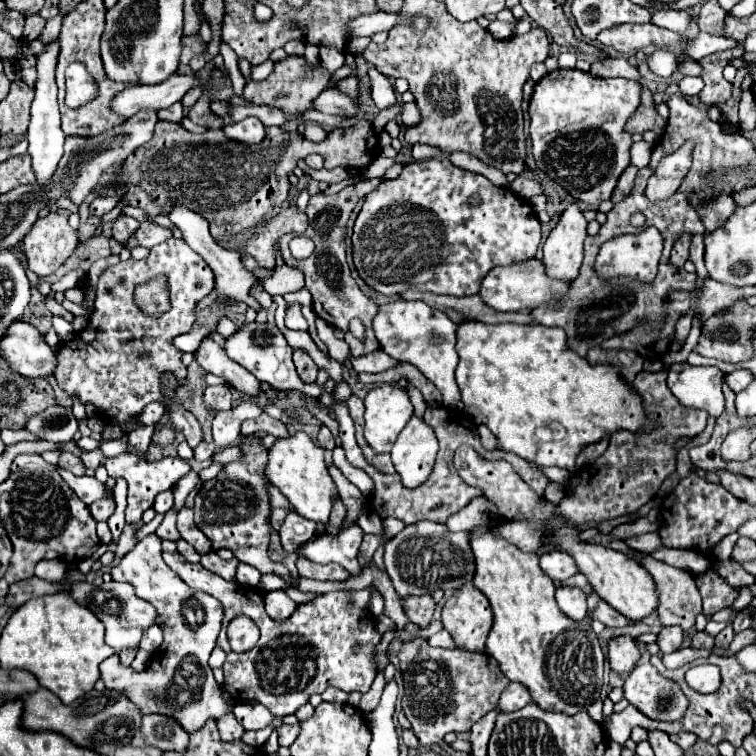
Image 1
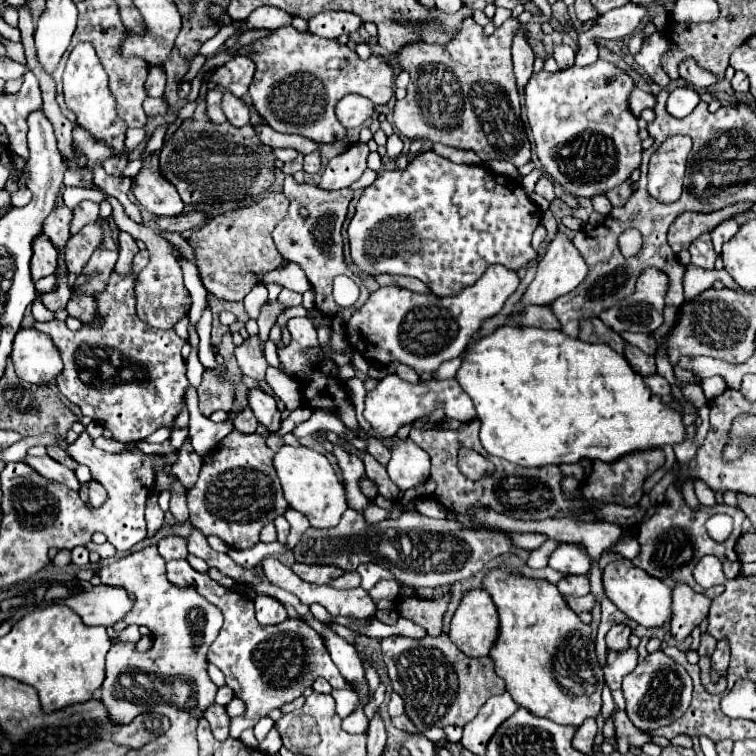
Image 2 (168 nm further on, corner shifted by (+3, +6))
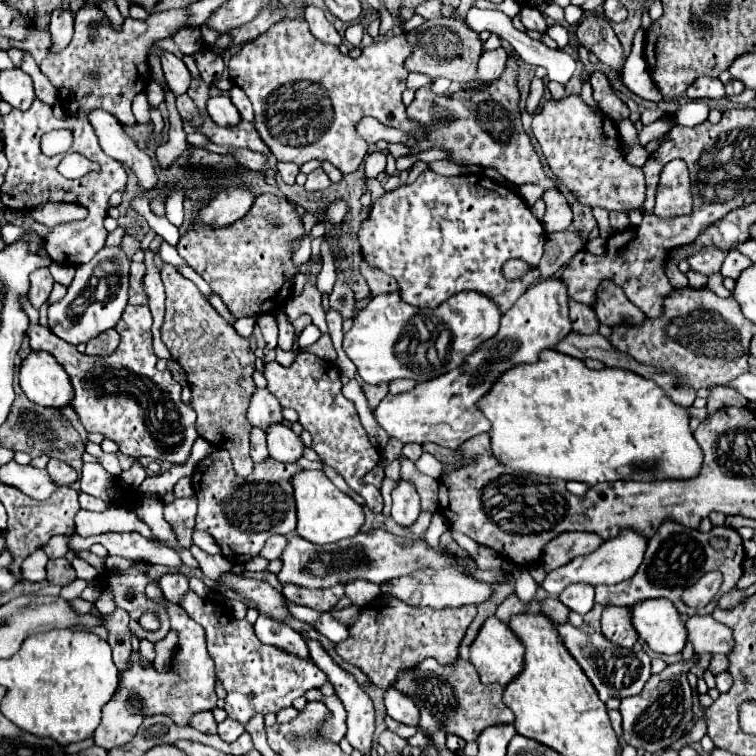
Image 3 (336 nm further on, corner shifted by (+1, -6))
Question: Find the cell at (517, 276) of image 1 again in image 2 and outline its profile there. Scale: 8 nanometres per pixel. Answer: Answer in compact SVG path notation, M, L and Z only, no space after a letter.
M491 266L469 288L453 296L415 294L399 286L383 286L369 294L367 302L353 312L345 324L347 340L355 352L365 360L387 366L389 362L401 362L411 366L421 380L431 380L431 374L441 362L457 358L465 352L473 334L487 318L501 312L505 300L517 290L519 276L503 266Z

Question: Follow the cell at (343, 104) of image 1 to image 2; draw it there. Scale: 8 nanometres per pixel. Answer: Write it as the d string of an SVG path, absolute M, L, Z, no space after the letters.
M345 96L343 100L339 100L337 104L337 116L339 116L339 122L345 126L345 128L357 128L357 126L363 126L375 112L373 112L373 106L371 100L363 98L363 96Z

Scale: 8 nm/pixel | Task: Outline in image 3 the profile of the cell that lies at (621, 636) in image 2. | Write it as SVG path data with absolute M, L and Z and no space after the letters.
M605 606L603 616L601 616L601 626L603 626L603 636L623 648L631 648L637 642L637 632L631 626L627 608L619 606Z

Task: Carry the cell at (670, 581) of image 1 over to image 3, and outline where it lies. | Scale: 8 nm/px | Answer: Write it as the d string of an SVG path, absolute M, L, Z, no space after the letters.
M691 616L687 622L687 642L695 654L727 654L733 648L731 630L713 620L713 616Z

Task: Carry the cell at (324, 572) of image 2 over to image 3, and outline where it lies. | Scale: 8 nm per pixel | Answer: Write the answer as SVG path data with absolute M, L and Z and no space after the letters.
M283 584L283 590L287 600L295 602L295 604L303 604L309 608L315 608L319 612L327 612L329 608L333 608L337 604L337 600L341 600L345 586L337 584L331 588L319 588L319 590L309 590L309 588L301 588L297 584Z

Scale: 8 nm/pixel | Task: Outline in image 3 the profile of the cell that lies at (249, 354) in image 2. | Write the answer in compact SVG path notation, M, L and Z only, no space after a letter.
M257 388L251 396L246 418L252 426L259 426L265 430L269 424L283 420L281 404L277 402L277 398L269 390Z

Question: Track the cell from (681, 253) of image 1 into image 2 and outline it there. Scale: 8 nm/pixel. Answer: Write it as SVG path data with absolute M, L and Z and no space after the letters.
M739 202L739 204L731 204L725 206L717 212L709 212L709 214L697 214L697 212L683 212L681 216L675 218L675 222L669 228L669 246L673 248L675 254L679 254L681 250L687 250L689 244L705 234L711 232L713 228L717 228L717 224L725 222L725 218L735 218L737 214L745 214L751 210L755 202Z

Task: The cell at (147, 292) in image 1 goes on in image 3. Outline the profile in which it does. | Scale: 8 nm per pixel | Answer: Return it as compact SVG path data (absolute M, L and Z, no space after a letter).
M163 264L161 280L167 294L161 336L171 356L187 372L187 382L193 392L191 406L197 412L197 432L213 446L229 450L235 472L247 476L253 470L253 460L249 458L251 424L245 420L245 410L255 390L251 378L255 370L255 354L251 352L249 342L215 312L197 286L181 276L175 266Z

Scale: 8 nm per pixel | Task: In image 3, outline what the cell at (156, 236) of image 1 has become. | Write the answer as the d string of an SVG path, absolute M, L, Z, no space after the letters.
M229 190L213 198L199 210L199 220L207 226L229 226L243 218L253 204L253 196L245 190Z

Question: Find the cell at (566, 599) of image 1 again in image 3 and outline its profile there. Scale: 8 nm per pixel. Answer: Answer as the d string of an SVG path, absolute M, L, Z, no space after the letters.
M571 584L561 594L559 600L573 612L587 614L595 604L595 592L589 584Z

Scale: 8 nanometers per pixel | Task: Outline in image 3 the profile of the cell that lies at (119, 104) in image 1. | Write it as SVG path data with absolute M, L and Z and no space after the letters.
M233 84L233 86L229 88L229 98L231 98L233 104L237 106L241 118L247 120L247 122L253 122L253 108L251 108L251 102L249 102L249 98L245 96L245 92Z

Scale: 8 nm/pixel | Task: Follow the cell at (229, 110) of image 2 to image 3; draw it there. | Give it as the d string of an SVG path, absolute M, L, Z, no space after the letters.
M213 96L207 102L207 112L213 118L215 124L221 124L225 128L231 128L233 124L237 124L237 120L241 120L237 108L233 106L233 102L229 100L229 96Z

